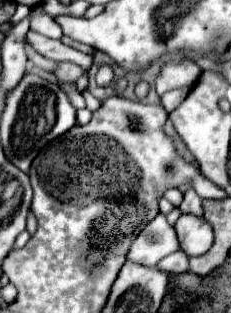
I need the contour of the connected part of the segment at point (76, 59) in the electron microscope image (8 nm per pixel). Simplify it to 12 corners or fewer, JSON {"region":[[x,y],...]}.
{"region":[[35,31],[27,41],[39,55],[91,67],[91,55]]}

